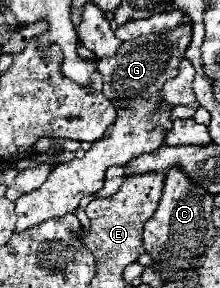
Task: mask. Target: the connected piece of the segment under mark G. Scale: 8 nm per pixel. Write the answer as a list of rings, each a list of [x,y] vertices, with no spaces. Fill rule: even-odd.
[[[184,22],[180,28],[174,28],[166,34],[142,36],[132,42],[124,42],[114,58],[104,58],[98,62],[98,72],[102,74],[104,96],[108,100],[116,100],[116,122],[108,138],[98,140],[86,152],[82,160],[74,158],[70,162],[56,164],[50,172],[50,178],[34,192],[22,194],[16,200],[16,232],[24,232],[26,228],[40,224],[50,218],[60,218],[68,212],[74,212],[84,196],[98,192],[104,186],[104,174],[110,166],[124,166],[132,162],[136,156],[144,152],[152,152],[160,148],[166,140],[166,134],[172,128],[172,122],[160,126],[160,118],[168,118],[166,112],[156,112],[158,90],[164,82],[172,80],[178,72],[180,58],[184,56],[192,38],[192,22]]]

